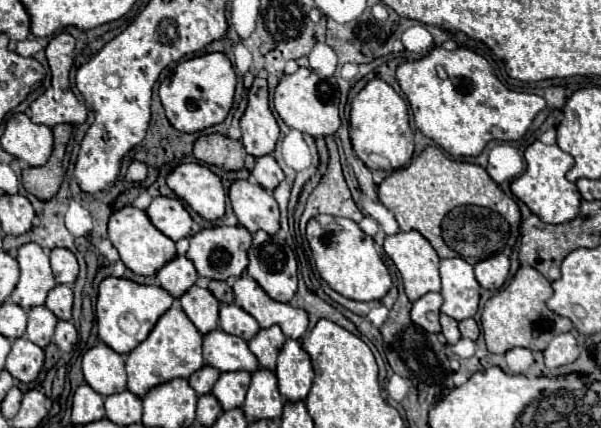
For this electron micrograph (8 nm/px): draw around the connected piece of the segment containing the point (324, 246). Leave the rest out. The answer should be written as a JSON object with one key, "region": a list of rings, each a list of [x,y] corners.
{"region":[[[318,215],[308,221],[306,239],[310,243],[320,277],[340,295],[352,301],[380,301],[392,287],[390,273],[376,251],[376,243],[358,223],[346,217]]]}

